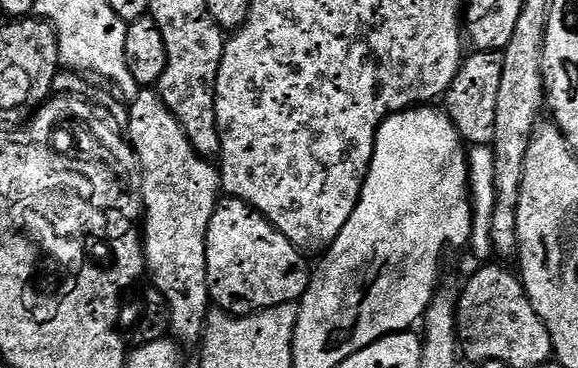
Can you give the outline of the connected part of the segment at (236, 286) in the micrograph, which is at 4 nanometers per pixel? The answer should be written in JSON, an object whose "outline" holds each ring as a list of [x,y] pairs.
{"outline":[[[225,198],[217,205],[205,235],[205,257],[209,275],[209,299],[214,305],[229,308],[233,300],[246,300],[250,309],[274,308],[280,304],[300,301],[309,290],[309,264],[304,260],[302,249],[292,244],[278,228],[273,227],[265,215],[257,212],[244,200]]]}

